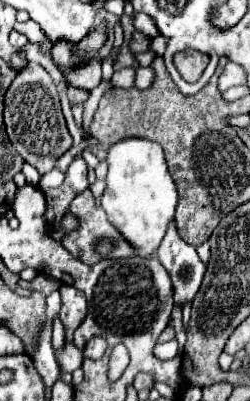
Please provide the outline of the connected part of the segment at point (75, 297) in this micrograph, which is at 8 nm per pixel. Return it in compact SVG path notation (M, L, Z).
M61 286L61 322L65 326L65 340L71 342L73 340L73 332L77 330L77 326L81 324L81 320L85 318L87 312L87 302L85 302L85 294L79 292L73 286Z

